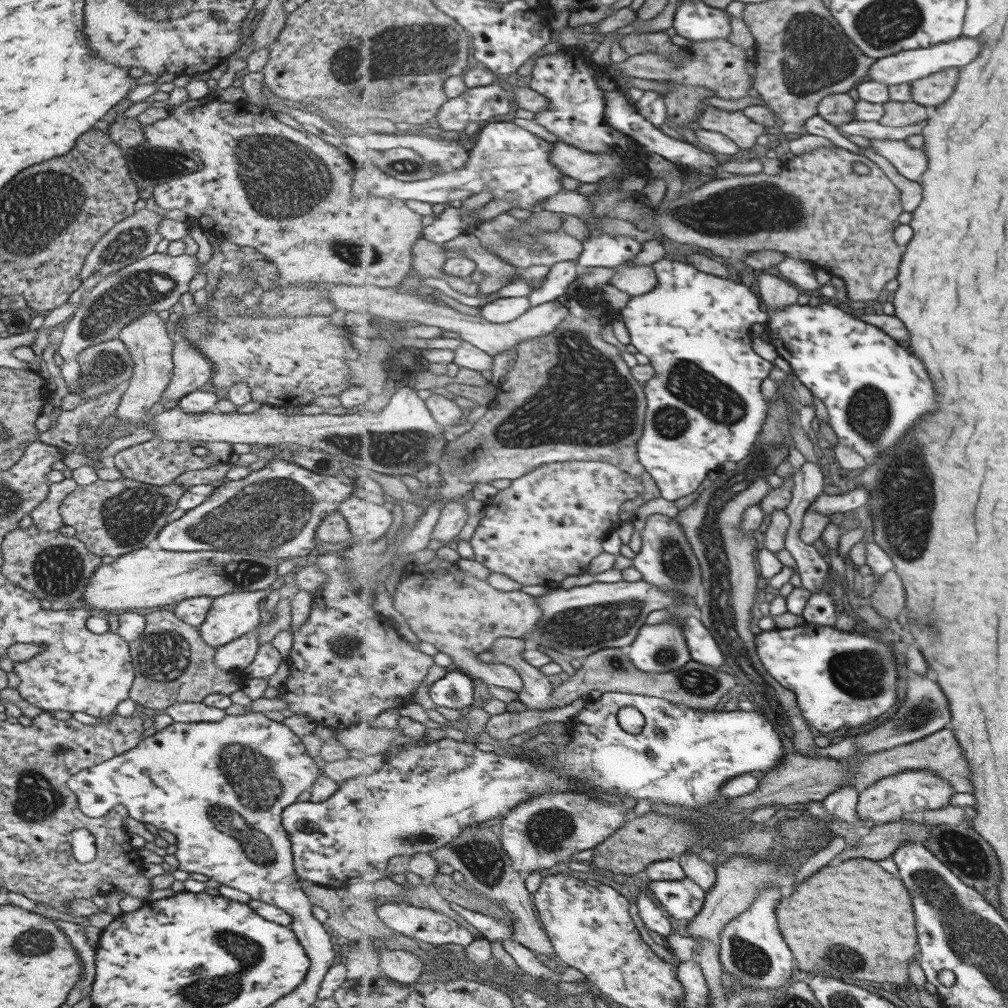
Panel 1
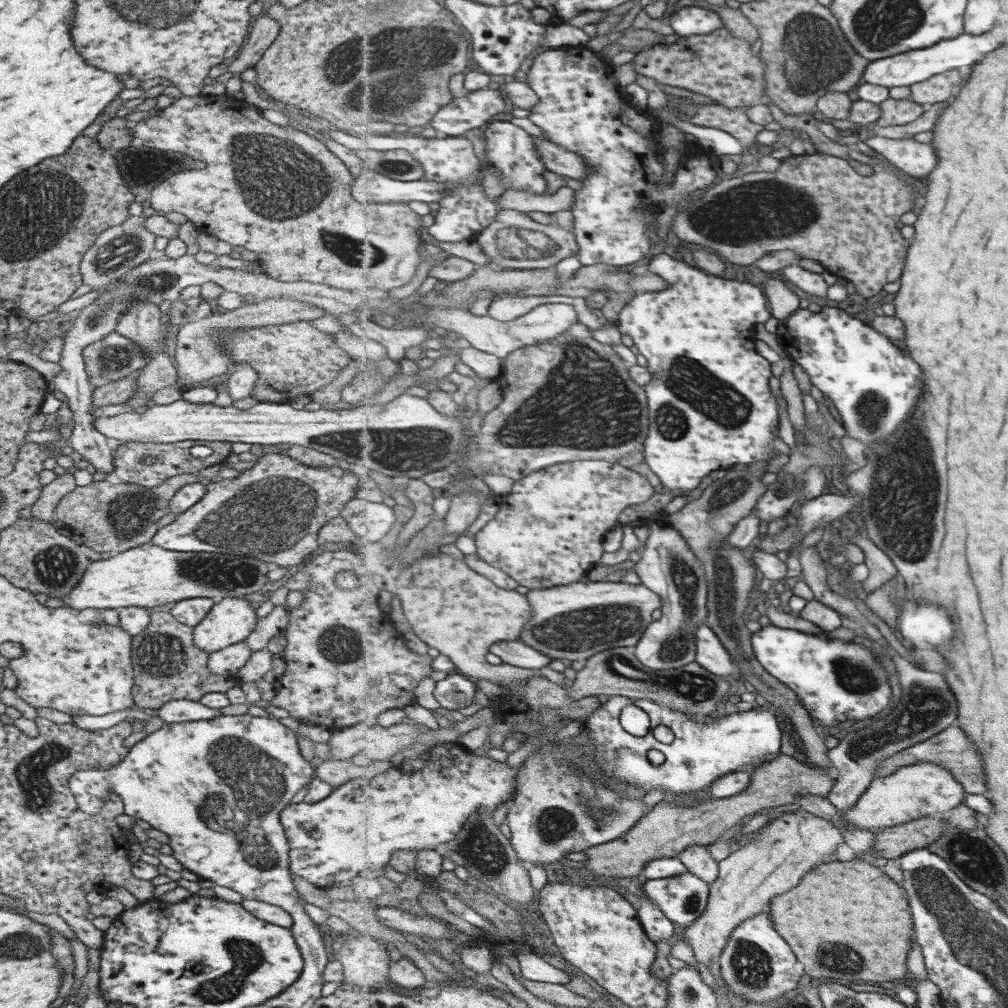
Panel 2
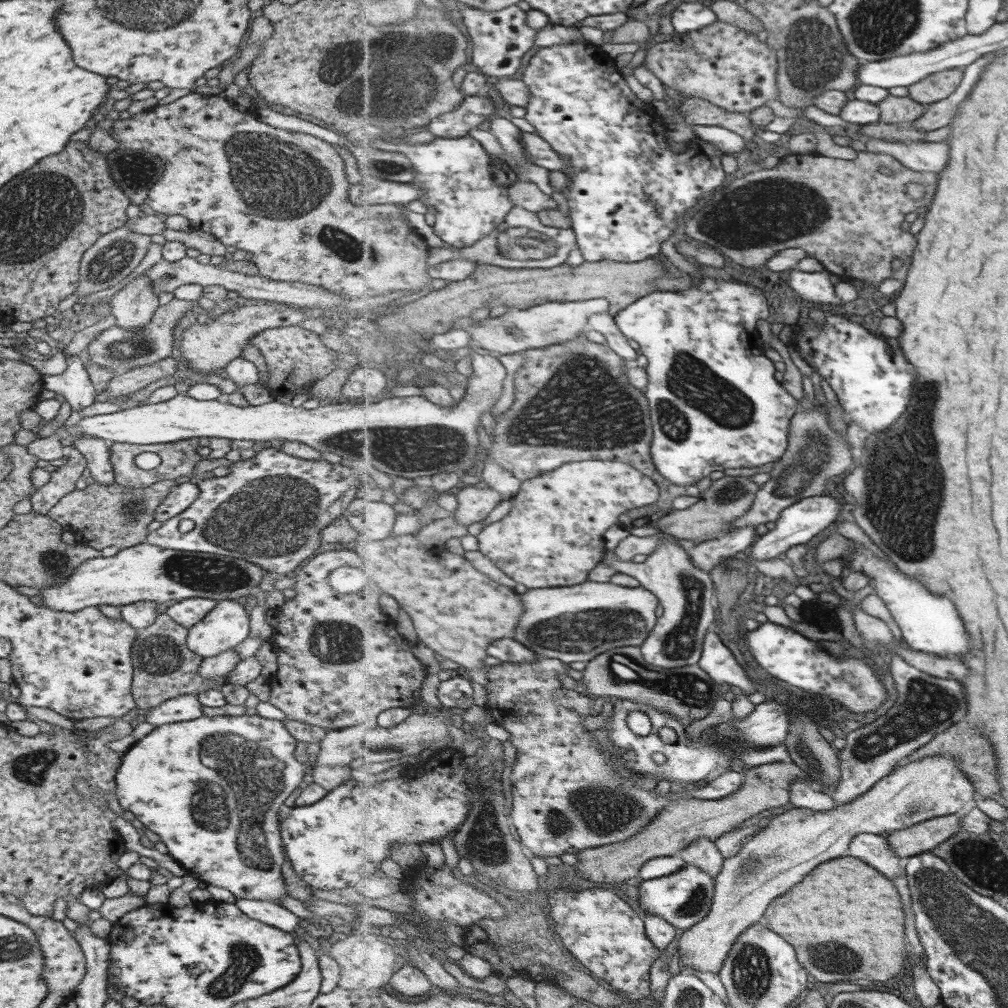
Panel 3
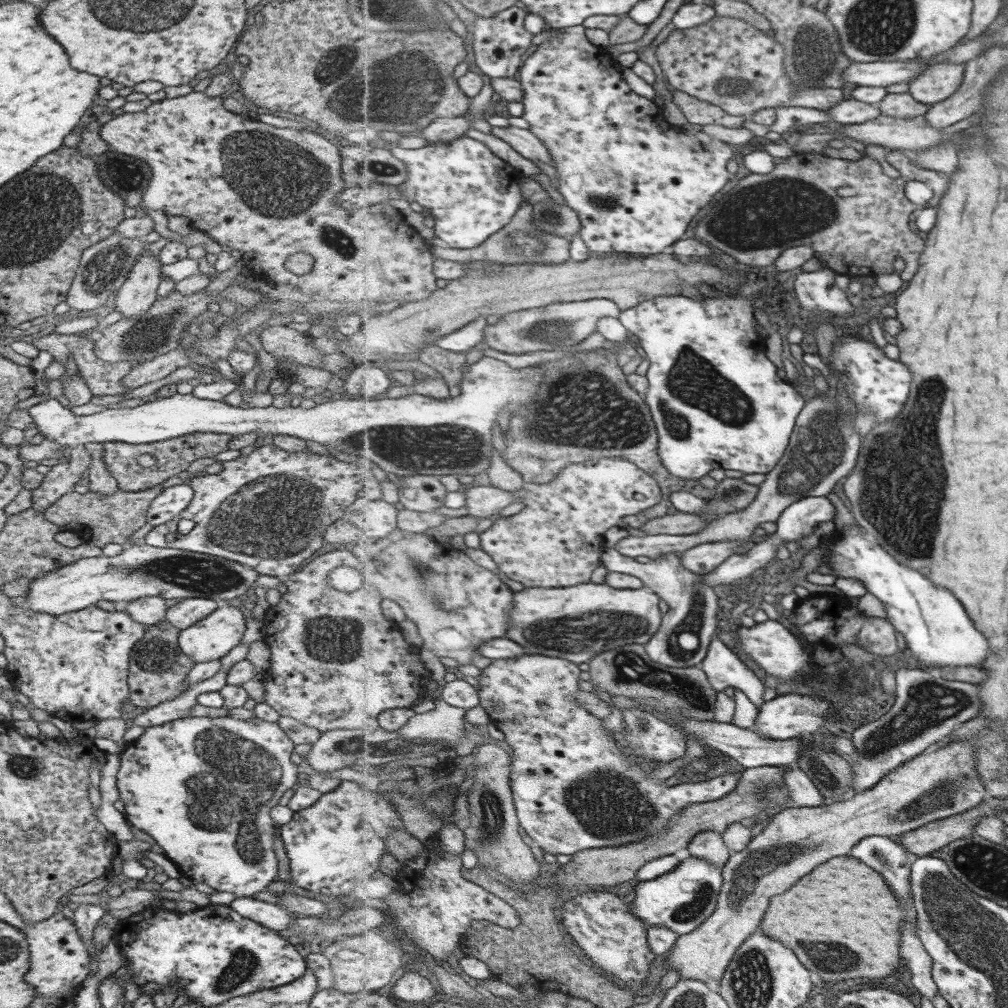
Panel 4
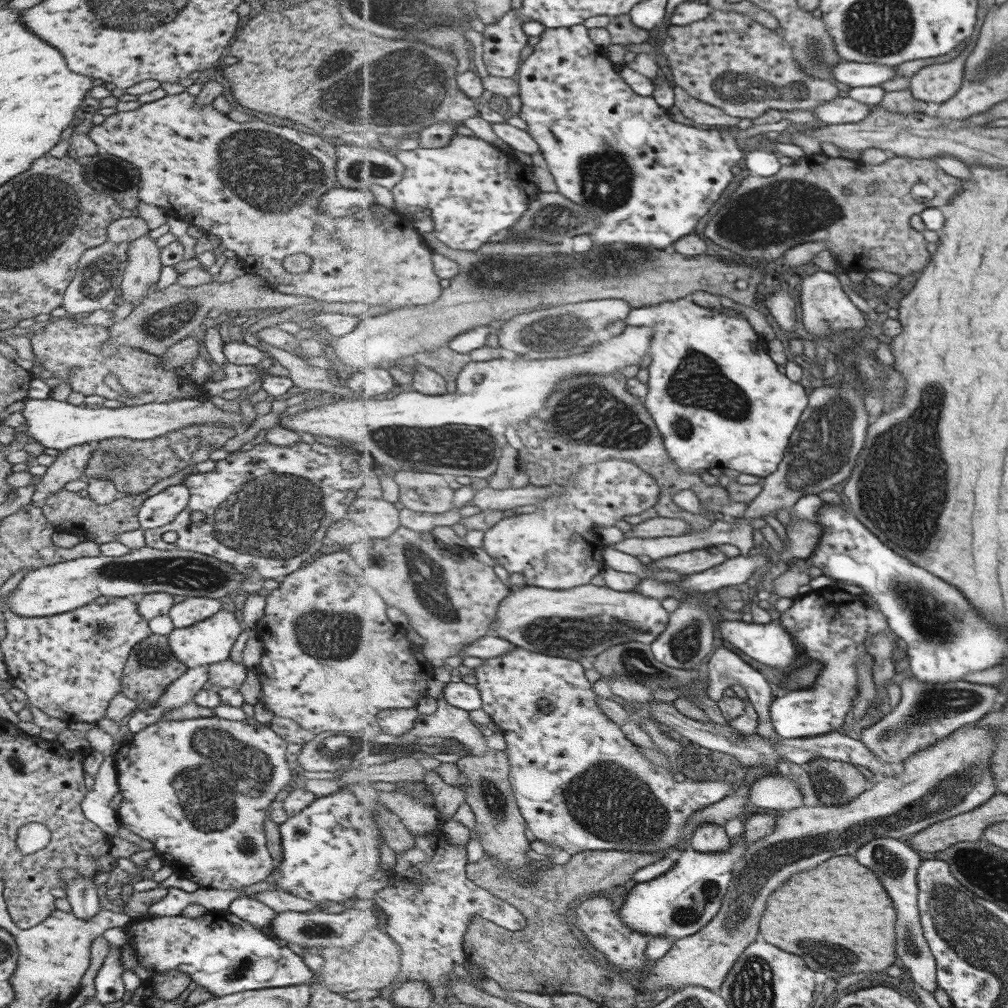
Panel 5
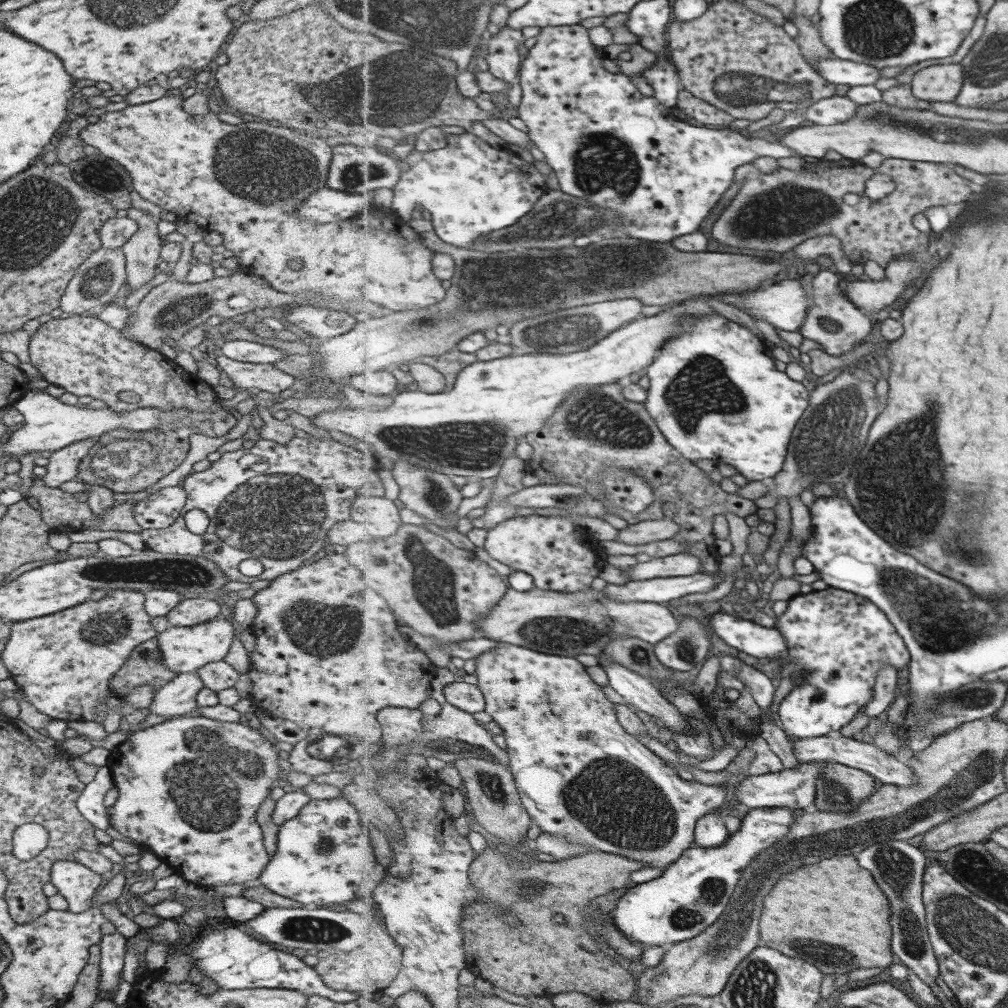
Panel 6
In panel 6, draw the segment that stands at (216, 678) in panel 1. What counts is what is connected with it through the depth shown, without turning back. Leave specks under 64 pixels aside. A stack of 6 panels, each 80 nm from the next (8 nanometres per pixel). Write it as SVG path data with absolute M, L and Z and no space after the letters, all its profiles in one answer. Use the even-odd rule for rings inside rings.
M158 636L138 645L126 659L126 663L110 680L113 692L122 696L127 695L134 688L150 686L155 692L164 684L178 676L162 665Z

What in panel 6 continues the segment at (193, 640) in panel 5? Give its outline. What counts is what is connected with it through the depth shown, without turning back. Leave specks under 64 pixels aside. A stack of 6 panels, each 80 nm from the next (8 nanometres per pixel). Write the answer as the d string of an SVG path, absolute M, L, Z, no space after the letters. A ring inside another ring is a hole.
M226 618L214 619L192 627L171 627L157 634L162 665L178 675L198 671L210 662L219 662L228 654L234 640L235 629Z

